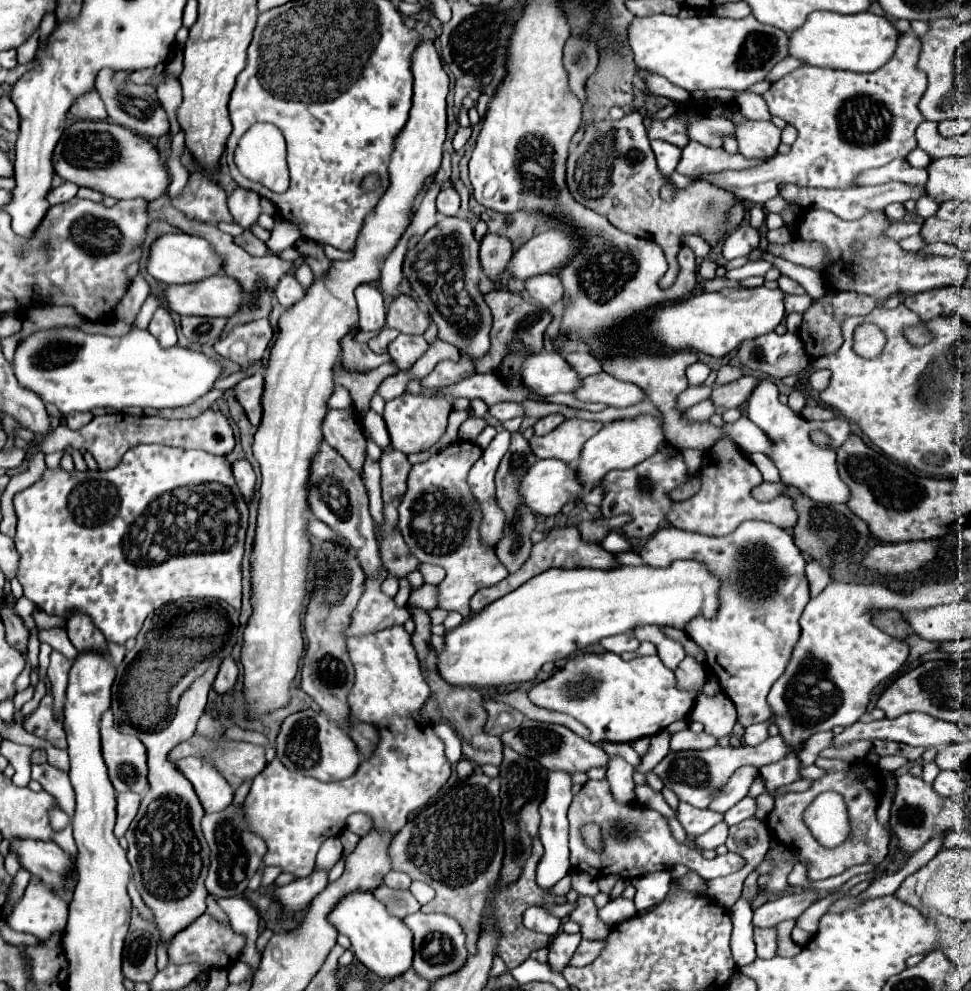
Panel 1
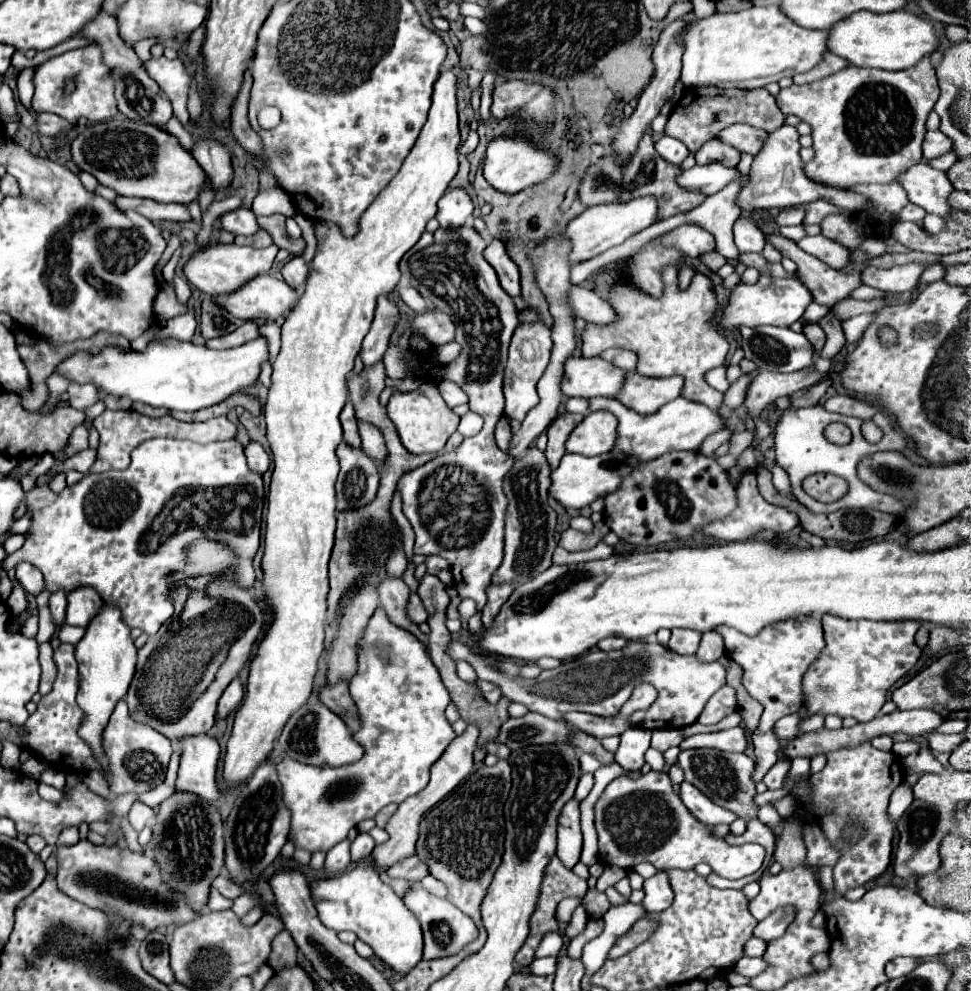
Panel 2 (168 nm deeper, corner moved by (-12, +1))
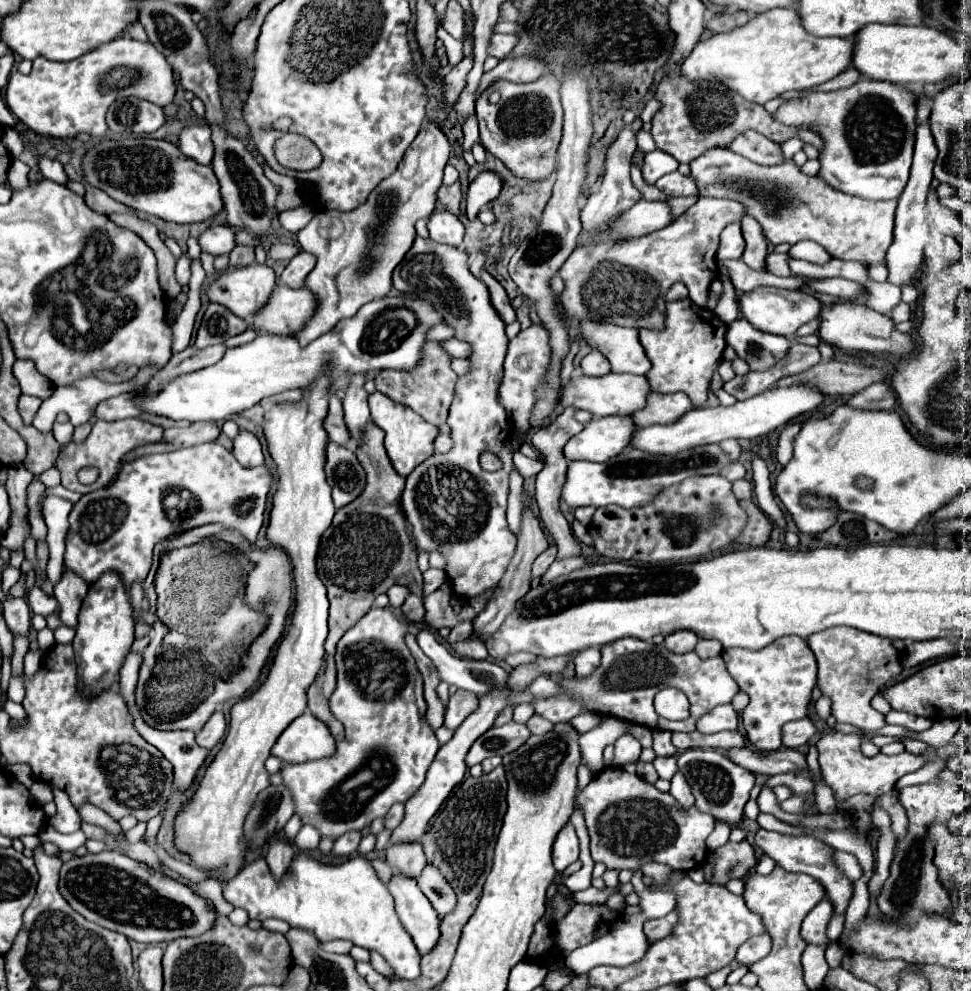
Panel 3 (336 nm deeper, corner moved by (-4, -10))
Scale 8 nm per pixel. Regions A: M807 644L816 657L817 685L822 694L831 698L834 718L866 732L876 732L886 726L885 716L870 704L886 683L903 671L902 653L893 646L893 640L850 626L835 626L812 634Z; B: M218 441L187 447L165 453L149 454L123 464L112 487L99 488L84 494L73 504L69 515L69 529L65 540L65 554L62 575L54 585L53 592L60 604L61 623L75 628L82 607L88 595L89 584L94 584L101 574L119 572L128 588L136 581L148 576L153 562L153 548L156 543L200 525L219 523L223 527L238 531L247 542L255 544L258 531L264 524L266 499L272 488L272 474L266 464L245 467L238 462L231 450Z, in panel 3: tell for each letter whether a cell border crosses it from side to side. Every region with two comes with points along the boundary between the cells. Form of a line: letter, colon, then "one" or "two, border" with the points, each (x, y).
A: one
B: two, border (65, 567), (74, 571), (88, 584)

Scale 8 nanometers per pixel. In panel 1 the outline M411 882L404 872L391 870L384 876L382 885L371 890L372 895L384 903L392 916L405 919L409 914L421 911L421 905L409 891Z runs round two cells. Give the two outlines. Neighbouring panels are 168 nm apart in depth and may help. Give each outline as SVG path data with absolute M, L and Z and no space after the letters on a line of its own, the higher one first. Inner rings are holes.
M391 870L383 879L383 884L385 884L385 886L400 890L409 890L411 882L413 881L409 876L404 872L396 870Z
M382 883L371 891L377 900L384 903L392 916L405 919L409 914L421 911L421 905L409 890L389 888Z

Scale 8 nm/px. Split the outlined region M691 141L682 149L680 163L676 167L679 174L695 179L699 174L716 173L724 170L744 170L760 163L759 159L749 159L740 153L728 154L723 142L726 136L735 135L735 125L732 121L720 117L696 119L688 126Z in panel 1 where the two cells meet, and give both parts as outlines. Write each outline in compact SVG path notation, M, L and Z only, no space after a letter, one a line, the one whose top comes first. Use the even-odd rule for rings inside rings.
M701 118L689 123L688 134L691 141L709 148L720 148L726 136L735 135L735 125L726 118Z
M690 141L682 149L680 163L676 167L679 174L695 179L699 174L716 173L724 170L744 170L760 163L759 159L749 159L740 153L728 154L724 147L709 148Z

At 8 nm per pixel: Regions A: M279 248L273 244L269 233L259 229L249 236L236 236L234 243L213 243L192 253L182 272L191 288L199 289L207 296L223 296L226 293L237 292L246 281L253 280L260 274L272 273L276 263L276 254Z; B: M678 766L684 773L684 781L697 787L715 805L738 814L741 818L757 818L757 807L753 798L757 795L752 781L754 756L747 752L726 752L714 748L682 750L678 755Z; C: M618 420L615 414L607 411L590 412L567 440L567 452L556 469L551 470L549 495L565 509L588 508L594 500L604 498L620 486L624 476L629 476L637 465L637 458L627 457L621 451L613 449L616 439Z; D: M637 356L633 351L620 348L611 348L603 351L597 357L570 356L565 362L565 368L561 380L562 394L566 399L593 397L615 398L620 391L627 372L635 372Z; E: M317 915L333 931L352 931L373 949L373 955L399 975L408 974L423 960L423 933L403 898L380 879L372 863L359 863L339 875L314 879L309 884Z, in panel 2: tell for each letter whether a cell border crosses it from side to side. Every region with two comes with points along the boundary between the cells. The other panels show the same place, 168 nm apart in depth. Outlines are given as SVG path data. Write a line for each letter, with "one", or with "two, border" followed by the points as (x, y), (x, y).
A: two, border (234, 243), (254, 246), (256, 248), (272, 244)
B: one
C: two, border (613, 449), (593, 456), (567, 452)
D: two, border (598, 356), (612, 364), (626, 372)
E: one

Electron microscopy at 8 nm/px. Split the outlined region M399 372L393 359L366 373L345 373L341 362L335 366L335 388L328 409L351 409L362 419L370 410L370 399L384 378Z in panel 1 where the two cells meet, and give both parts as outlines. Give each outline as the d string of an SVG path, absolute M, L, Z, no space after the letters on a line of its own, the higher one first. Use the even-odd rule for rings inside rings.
M393 359L366 373L345 373L341 362L335 366L335 385L344 386L351 394L353 410L362 419L370 410L370 399L384 378L399 372Z
M335 385L334 391L328 400L328 409L351 409L353 403L351 402L351 394L344 386Z

